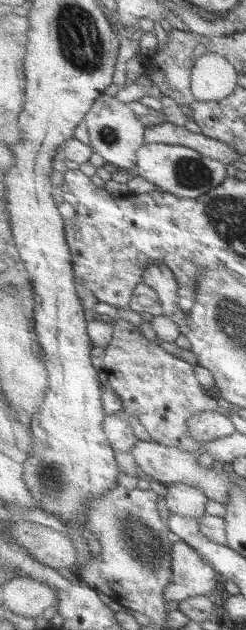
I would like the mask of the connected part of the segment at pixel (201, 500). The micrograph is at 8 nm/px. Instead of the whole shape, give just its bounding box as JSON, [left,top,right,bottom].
[167,484,209,518]

